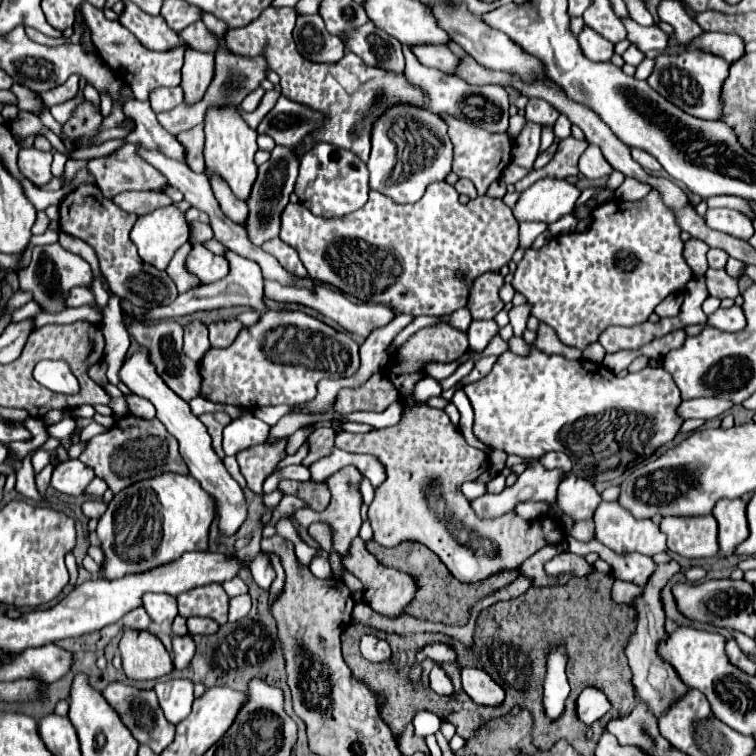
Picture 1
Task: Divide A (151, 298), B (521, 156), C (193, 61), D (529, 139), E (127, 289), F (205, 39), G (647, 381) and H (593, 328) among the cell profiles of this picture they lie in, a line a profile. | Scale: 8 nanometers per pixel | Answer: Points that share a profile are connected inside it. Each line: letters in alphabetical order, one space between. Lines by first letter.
A E
B D
C
F
G
H

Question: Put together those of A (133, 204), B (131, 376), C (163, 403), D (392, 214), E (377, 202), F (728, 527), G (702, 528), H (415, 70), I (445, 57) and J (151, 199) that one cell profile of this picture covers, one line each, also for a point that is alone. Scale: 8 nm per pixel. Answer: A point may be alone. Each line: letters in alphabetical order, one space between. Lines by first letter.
A J
B C
D E
F
G
H
I

